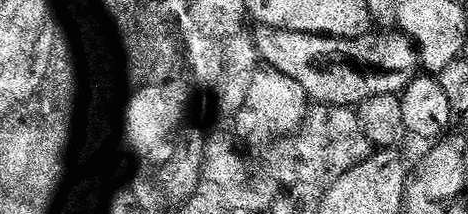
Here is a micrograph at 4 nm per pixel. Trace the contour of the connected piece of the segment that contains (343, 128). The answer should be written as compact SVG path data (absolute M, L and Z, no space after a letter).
M315 104L290 136L294 140L294 159L310 159L310 167L302 167L302 175L326 175L326 183L330 185L341 173L346 173L372 153L372 144L353 108Z

